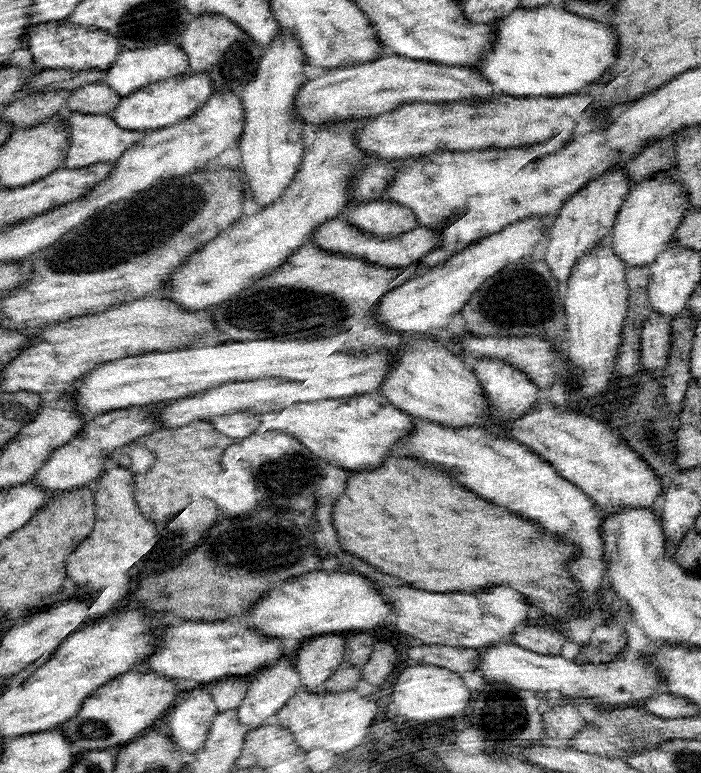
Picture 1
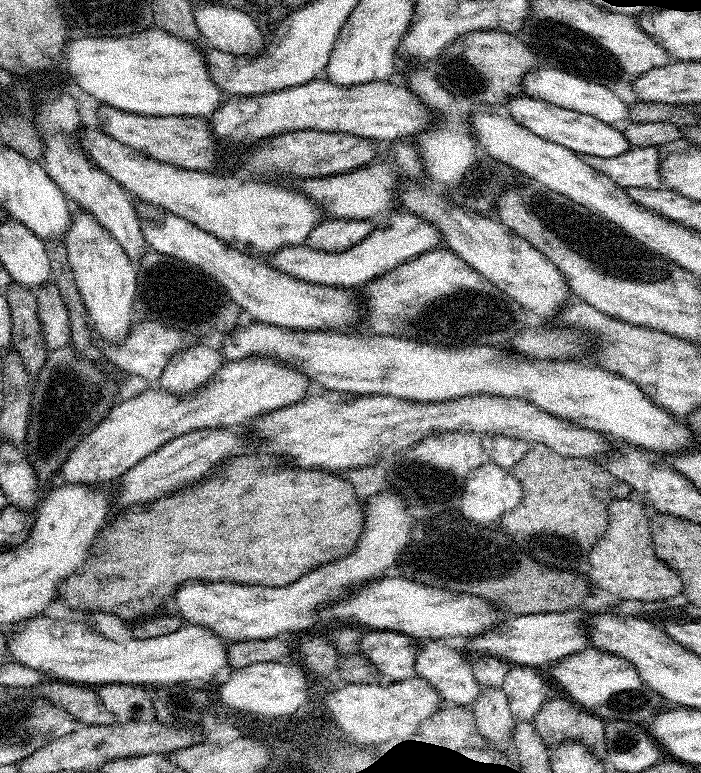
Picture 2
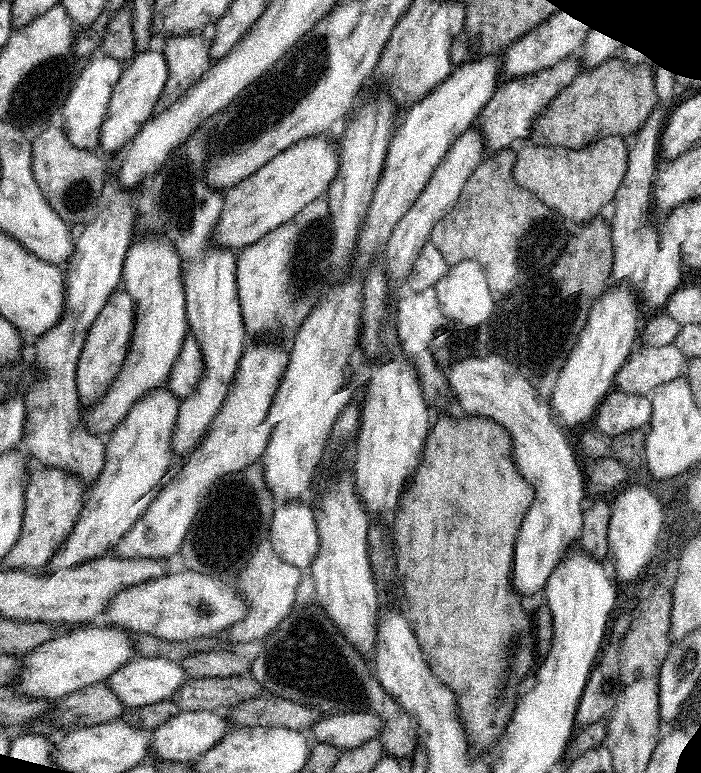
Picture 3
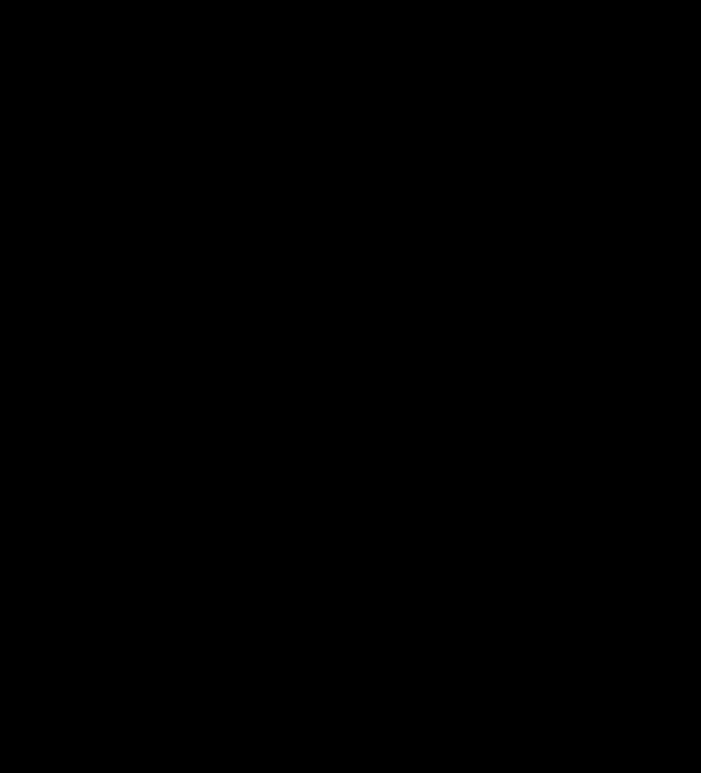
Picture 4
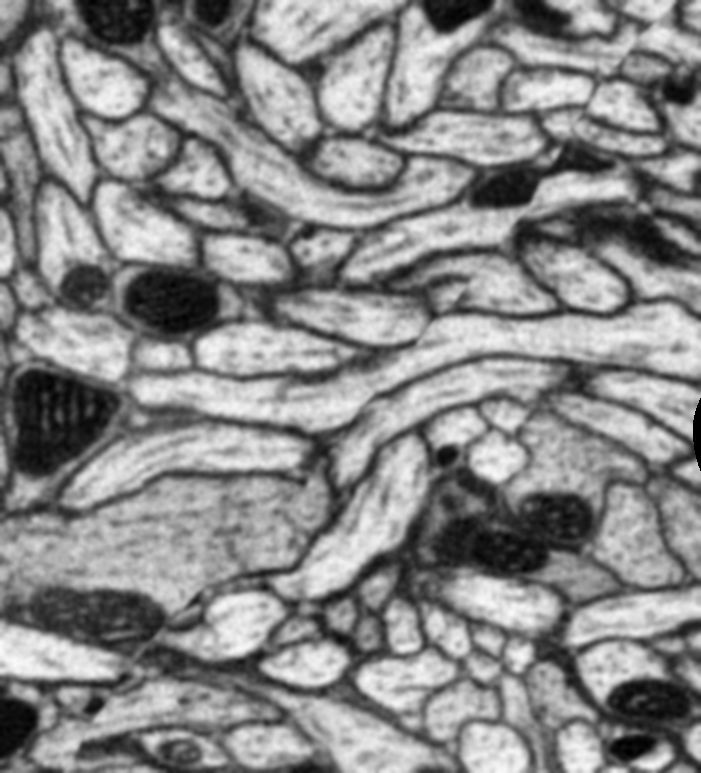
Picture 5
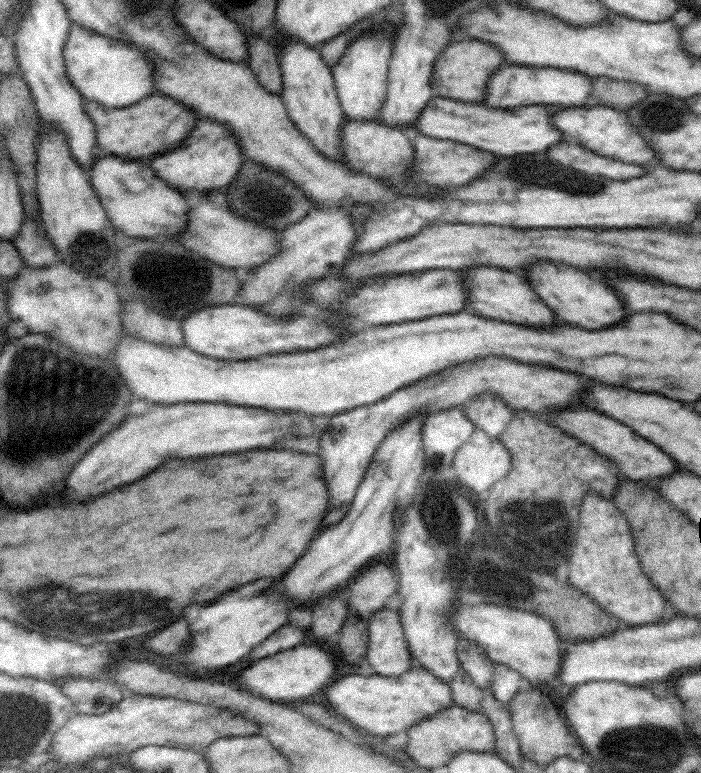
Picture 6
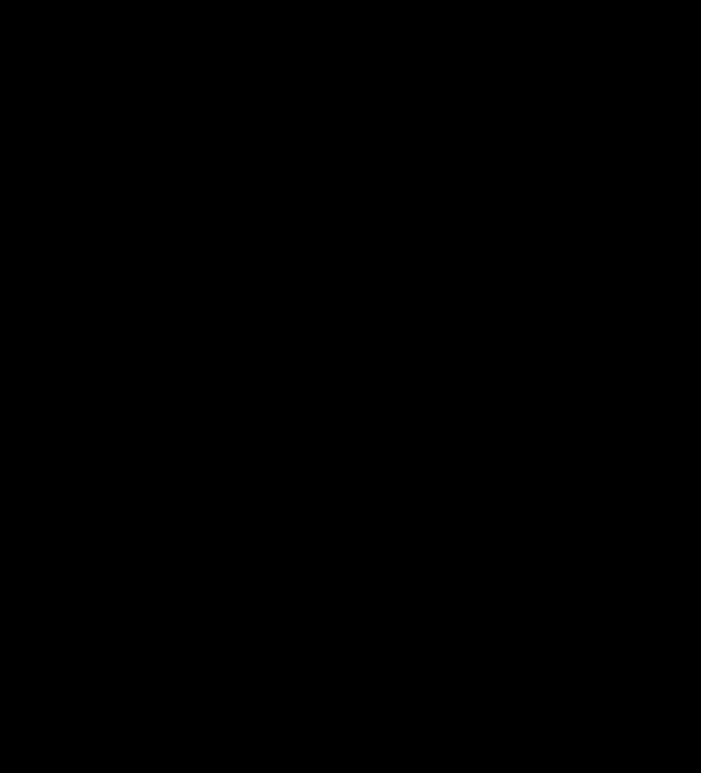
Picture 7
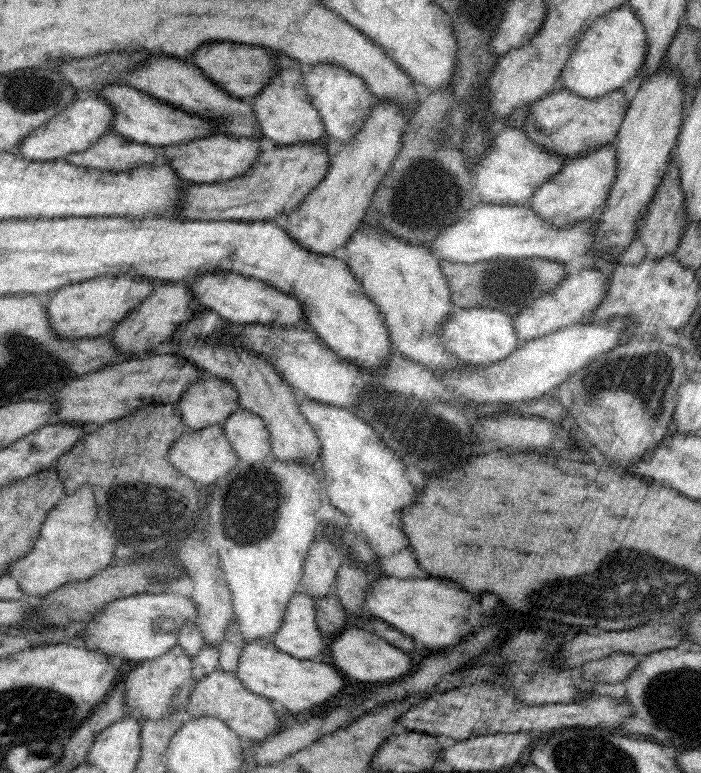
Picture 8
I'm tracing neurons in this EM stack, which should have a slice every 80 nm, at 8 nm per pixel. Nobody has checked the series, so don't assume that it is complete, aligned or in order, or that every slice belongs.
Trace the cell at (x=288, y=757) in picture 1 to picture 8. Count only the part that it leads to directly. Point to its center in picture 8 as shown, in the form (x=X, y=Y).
(x=221, y=694)

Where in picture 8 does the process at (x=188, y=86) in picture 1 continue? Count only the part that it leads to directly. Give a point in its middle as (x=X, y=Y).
(x=84, y=121)

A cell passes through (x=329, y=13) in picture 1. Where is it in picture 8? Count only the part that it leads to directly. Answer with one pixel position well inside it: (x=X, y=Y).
(x=340, y=97)

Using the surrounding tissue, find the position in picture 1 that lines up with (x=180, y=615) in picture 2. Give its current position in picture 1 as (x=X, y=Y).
(x=508, y=623)

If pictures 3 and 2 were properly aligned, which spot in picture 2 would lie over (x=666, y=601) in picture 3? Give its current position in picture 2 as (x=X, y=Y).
(x=219, y=734)

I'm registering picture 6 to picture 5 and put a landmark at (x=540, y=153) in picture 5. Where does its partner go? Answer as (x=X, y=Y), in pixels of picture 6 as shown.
(x=542, y=146)

